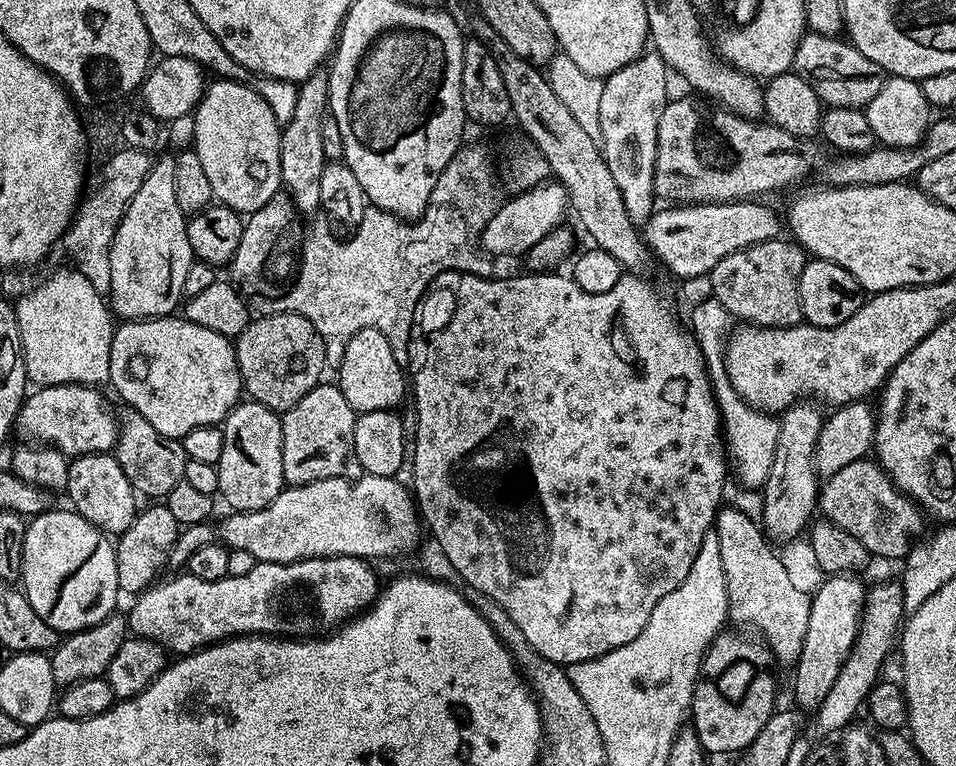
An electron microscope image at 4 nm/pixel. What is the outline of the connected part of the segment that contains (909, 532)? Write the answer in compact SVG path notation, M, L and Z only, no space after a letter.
M872 458L850 462L850 466L838 470L838 474L827 477L820 490L818 512L823 519L847 532L888 532L888 556L896 562L903 561L925 535L926 516L920 505L900 491Z

